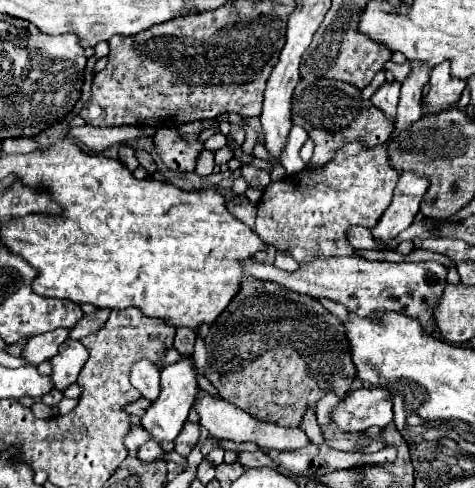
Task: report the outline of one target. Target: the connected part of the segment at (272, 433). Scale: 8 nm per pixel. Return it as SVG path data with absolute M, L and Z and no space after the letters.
M201 390L195 396L193 402L193 410L199 414L199 424L203 428L209 430L211 438L225 438L225 440L233 440L233 442L255 442L257 446L263 448L277 448L277 450L295 450L301 446L309 444L309 438L305 436L303 430L299 428L281 428L275 424L267 424L267 422L259 422L253 416L249 416L247 412L243 412L241 408L237 408L231 402L225 402L223 398L215 398L209 392Z

